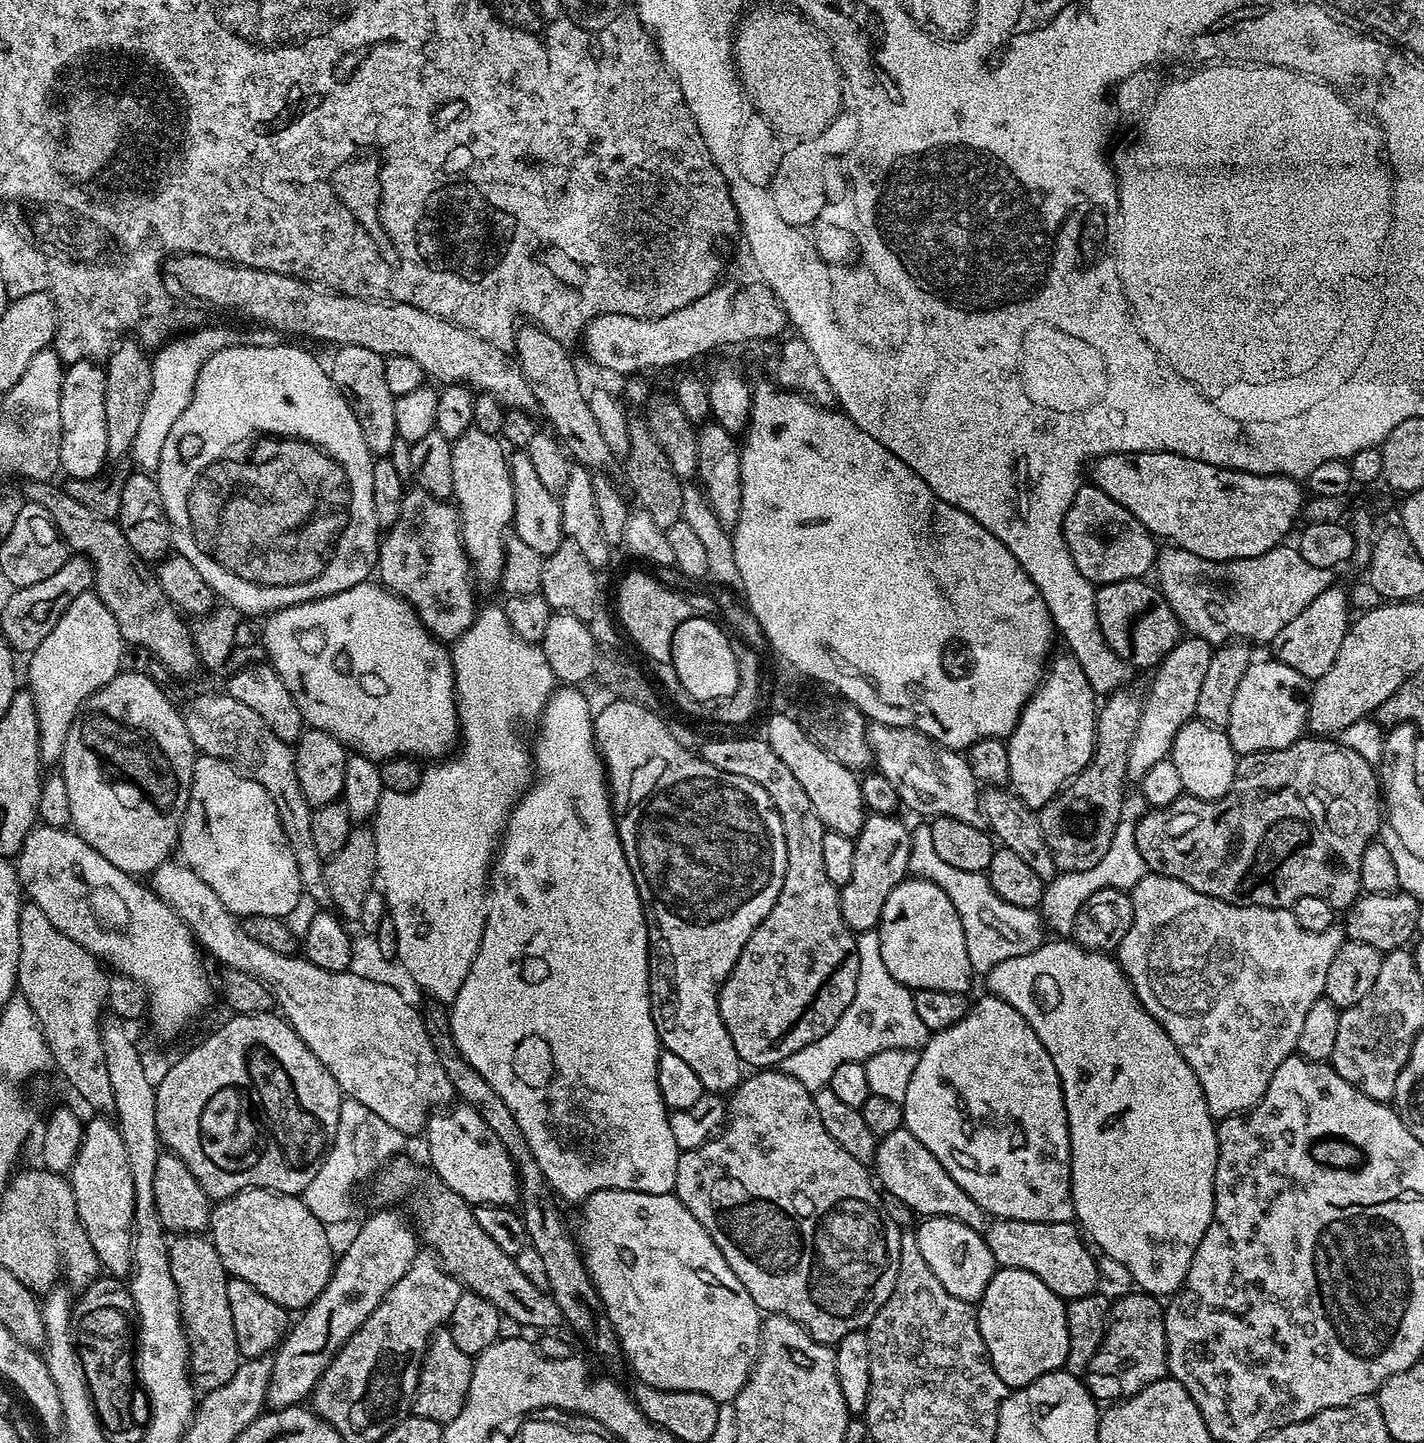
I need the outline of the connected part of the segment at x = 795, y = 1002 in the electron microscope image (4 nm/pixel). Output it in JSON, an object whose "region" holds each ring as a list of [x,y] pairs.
{"region":[[[737,738],[733,743],[714,744],[707,749],[704,760],[718,770],[742,774],[742,778],[758,782],[758,786],[770,794],[770,802],[774,802],[774,810],[778,810],[778,818],[782,818],[786,838],[784,885],[770,914],[766,914],[758,930],[750,934],[750,942],[746,942],[720,991],[722,1022],[730,1034],[730,1042],[734,1042],[734,1050],[738,1050],[745,1065],[753,1064],[753,1069],[768,1070],[790,1058],[794,1050],[802,1050],[802,1046],[810,1046],[810,1042],[822,1038],[822,1034],[829,1032],[834,1022],[842,1018],[846,1006],[850,1006],[858,986],[857,933],[846,926],[840,909],[840,889],[826,874],[826,861],[822,858],[822,838],[826,829],[822,818],[818,818],[818,810],[814,810],[814,802],[810,802],[806,790],[802,790],[798,778],[794,778],[782,758],[770,750],[767,739]]]}

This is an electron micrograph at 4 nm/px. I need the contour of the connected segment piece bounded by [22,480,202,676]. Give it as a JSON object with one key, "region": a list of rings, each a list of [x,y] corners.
{"region":[[[25,480],[22,491],[27,503],[42,506],[42,510],[54,518],[54,526],[58,526],[58,534],[69,549],[91,560],[96,575],[94,591],[102,598],[106,610],[114,614],[114,622],[118,622],[124,641],[157,656],[165,670],[176,676],[192,676],[201,671],[200,655],[194,646],[189,621],[172,605],[170,598],[166,598],[155,571],[130,550],[130,542],[126,542],[119,523],[82,505],[56,482]]]}

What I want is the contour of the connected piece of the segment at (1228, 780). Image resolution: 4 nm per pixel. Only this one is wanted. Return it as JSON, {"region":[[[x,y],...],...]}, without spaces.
{"region":[[[1195,718],[1183,724],[1178,730],[1178,734],[1172,743],[1170,758],[1174,762],[1174,767],[1178,769],[1178,775],[1182,778],[1182,786],[1185,793],[1190,796],[1196,796],[1199,800],[1217,800],[1222,798],[1228,793],[1233,782],[1236,781],[1238,753],[1232,749],[1232,743],[1227,731],[1214,726],[1206,726]]]}

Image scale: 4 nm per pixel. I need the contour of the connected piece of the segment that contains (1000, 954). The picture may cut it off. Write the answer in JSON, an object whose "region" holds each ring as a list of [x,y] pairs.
{"region":[[[920,823],[922,824],[917,828],[911,829],[909,873],[913,877],[942,886],[942,890],[946,890],[946,898],[954,902],[954,910],[958,910],[958,918],[962,918],[962,930],[966,934],[966,954],[970,954],[973,973],[987,974],[994,966],[998,966],[998,962],[1030,954],[1039,948],[1046,936],[1039,911],[1035,908],[1010,906],[1010,902],[1002,902],[1002,898],[994,894],[985,873],[958,870],[955,866],[949,866],[934,851],[934,841],[930,839],[928,824]]]}

